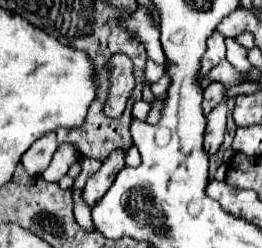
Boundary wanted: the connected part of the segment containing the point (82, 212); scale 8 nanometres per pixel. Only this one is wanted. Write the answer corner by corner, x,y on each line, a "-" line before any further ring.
74,189
72,193
74,193
74,215
76,215
78,225
84,231
94,231
94,225
90,219
90,207
82,201
82,189

